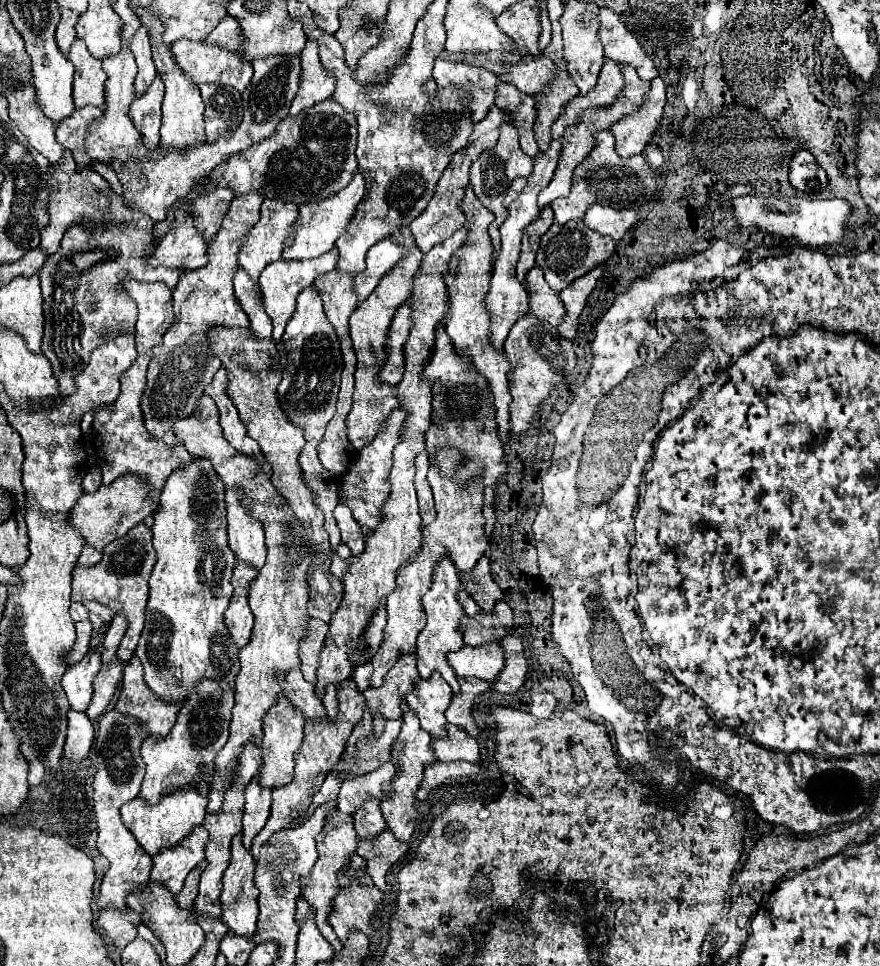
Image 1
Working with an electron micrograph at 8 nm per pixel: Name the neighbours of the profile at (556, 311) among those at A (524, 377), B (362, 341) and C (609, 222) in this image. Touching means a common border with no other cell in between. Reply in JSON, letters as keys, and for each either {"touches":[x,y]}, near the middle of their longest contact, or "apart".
{"A":{"touches":[542,320]},"B":"apart","C":"apart"}

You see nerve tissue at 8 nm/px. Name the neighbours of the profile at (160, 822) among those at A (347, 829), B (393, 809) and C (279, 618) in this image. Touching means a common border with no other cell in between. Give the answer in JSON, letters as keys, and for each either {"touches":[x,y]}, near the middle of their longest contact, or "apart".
{"A":"apart","B":"apart","C":{"touches":[206,806]}}

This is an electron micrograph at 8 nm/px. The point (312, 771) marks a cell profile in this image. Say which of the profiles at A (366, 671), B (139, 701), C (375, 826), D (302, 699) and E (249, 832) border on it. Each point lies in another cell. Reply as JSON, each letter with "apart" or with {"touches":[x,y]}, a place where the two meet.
{"A":{"touches":[356,686]},"B":"apart","C":"apart","D":{"touches":[315,720]},"E":{"touches":[265,821]}}

